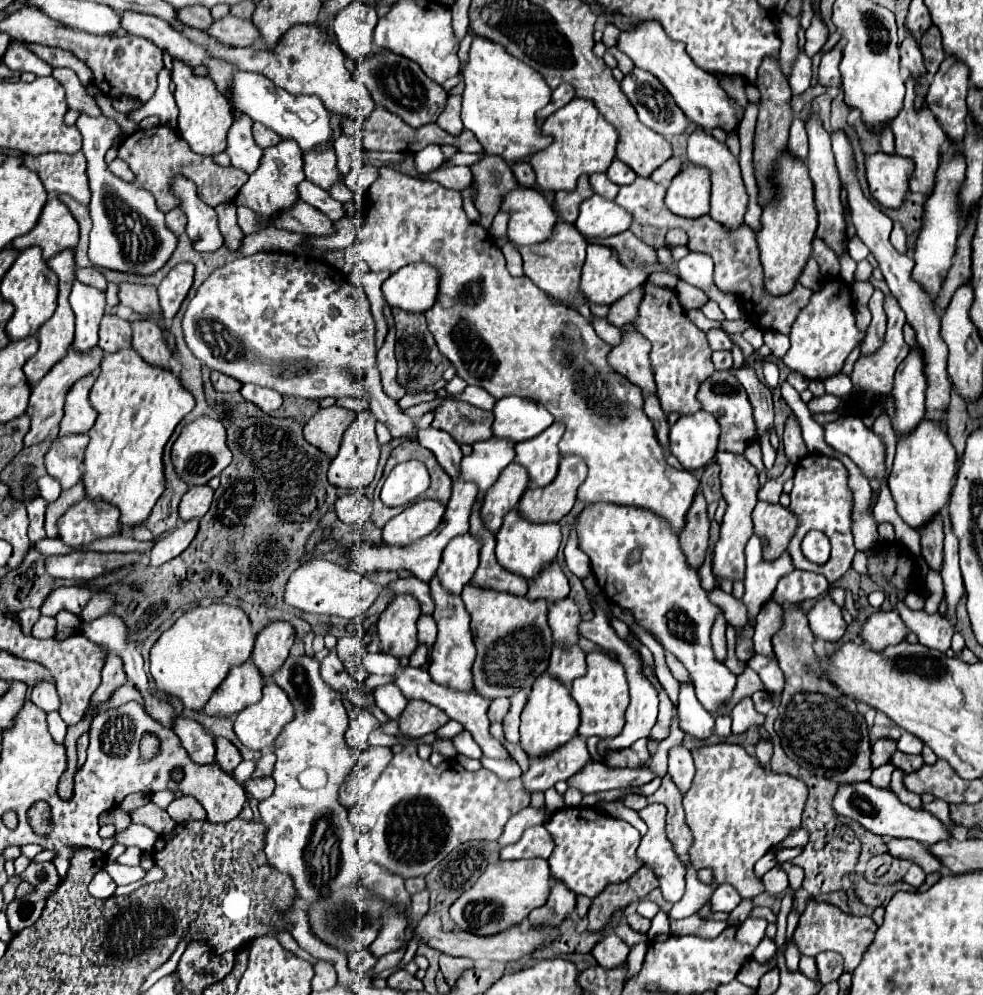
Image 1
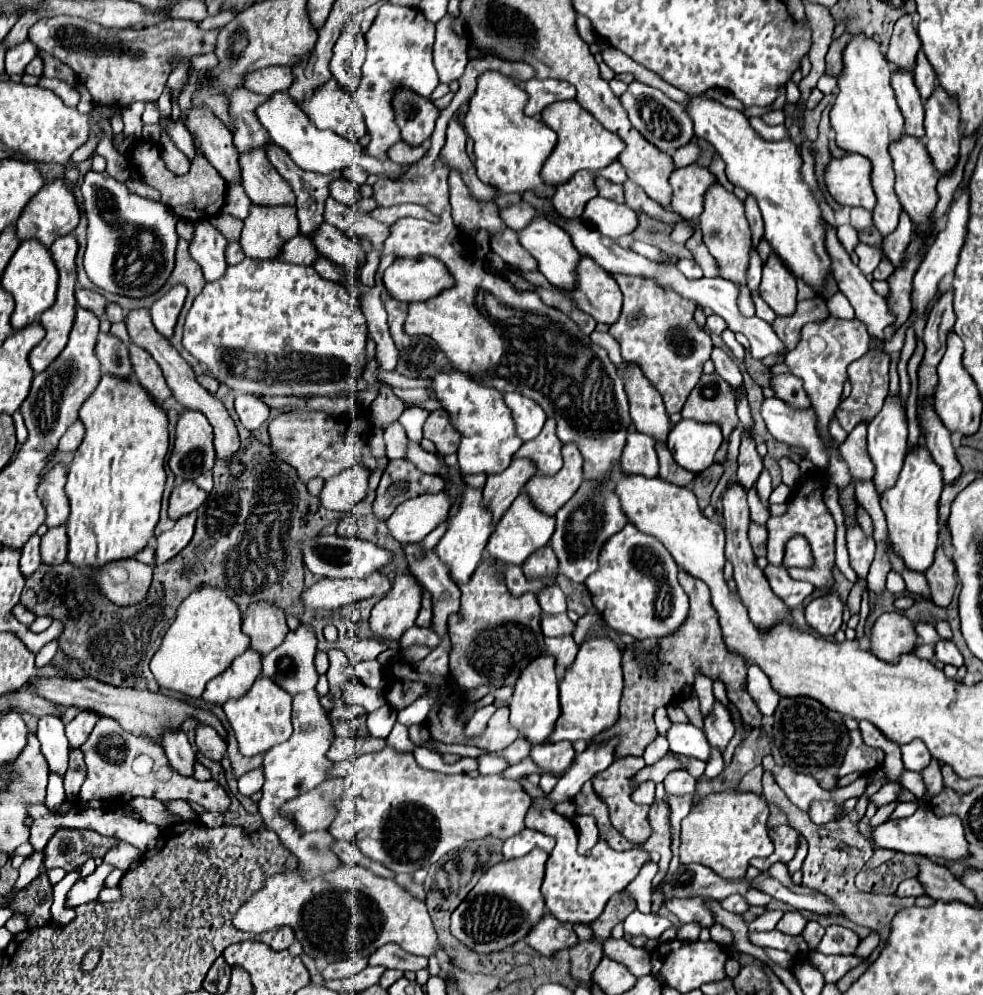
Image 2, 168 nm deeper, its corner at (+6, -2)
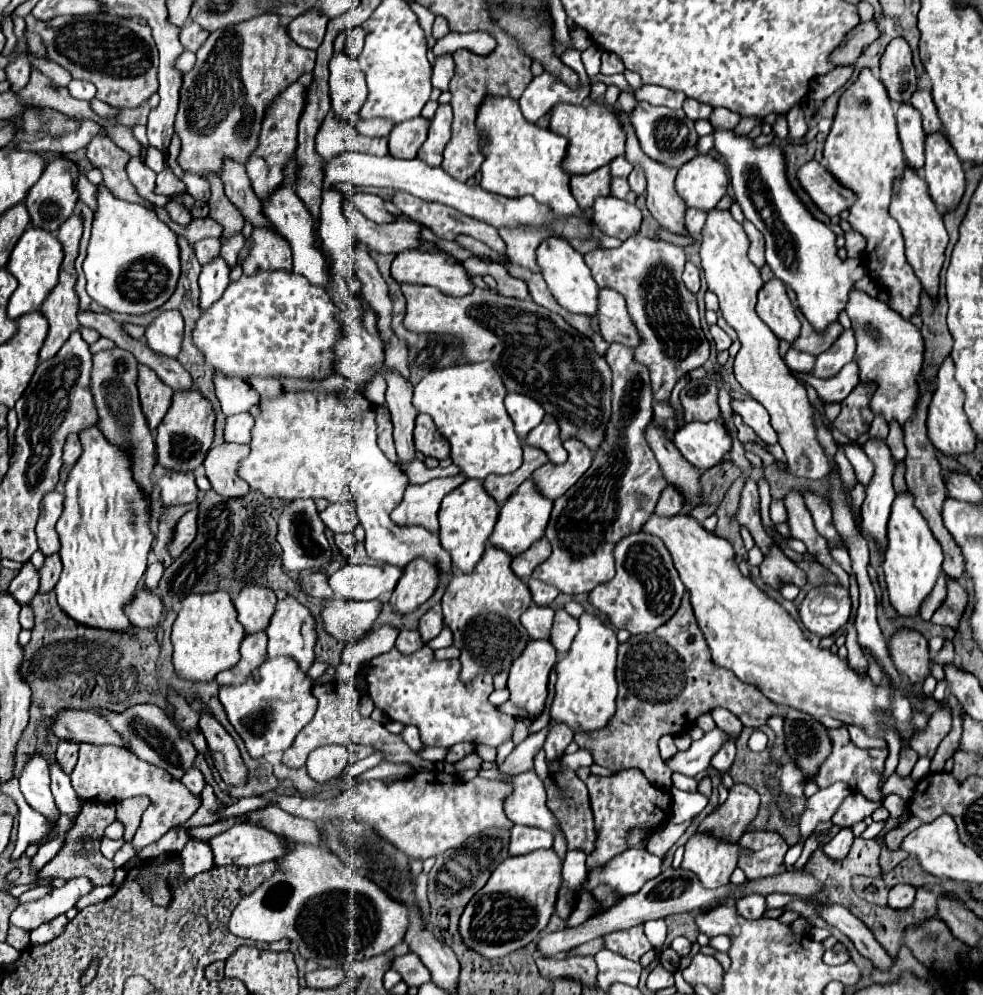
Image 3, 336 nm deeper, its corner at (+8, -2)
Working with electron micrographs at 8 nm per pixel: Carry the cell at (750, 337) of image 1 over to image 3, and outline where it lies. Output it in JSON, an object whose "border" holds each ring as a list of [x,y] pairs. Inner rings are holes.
{"border":[[[849,362],[839,374],[835,374],[831,378],[825,378],[825,380],[799,372],[794,372],[793,375],[804,380],[807,384],[811,384],[817,390],[817,394],[821,396],[823,404],[841,404],[851,394],[851,390],[859,384],[857,382],[857,364],[855,362]]]}

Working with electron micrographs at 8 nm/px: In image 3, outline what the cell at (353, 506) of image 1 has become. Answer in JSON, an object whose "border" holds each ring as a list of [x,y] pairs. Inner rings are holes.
{"border":[[[337,534],[337,536],[335,536],[335,544],[337,544],[339,552],[341,552],[345,558],[351,558],[351,556],[353,556],[353,546],[355,546],[353,536],[349,536],[349,534]]]}

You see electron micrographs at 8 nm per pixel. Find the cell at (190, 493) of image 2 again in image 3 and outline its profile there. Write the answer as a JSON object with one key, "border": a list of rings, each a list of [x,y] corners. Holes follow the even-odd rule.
{"border":[[[165,470],[165,474],[159,478],[157,484],[161,488],[161,500],[167,508],[175,504],[189,504],[199,494],[193,472]]]}

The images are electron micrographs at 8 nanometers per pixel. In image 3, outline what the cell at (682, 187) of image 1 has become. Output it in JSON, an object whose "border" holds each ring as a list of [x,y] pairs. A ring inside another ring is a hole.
{"border":[[[701,154],[681,166],[675,186],[689,208],[709,212],[727,194],[729,178],[719,160],[709,154]]]}

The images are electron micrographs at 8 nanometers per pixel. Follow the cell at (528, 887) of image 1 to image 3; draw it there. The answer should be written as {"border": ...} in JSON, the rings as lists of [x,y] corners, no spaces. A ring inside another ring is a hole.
{"border":[[[553,848],[505,858],[465,908],[459,922],[463,942],[485,958],[501,958],[537,940],[555,912],[561,882],[561,858]]]}

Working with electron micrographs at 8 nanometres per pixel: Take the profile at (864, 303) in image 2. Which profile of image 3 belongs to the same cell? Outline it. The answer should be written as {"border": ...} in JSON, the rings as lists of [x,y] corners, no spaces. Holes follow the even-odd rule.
{"border":[[[851,290],[847,316],[851,318],[853,332],[857,338],[857,364],[859,364],[859,382],[877,384],[877,390],[871,396],[869,408],[875,416],[883,416],[887,424],[893,420],[903,428],[913,416],[919,400],[919,374],[923,368],[925,344],[921,332],[897,312],[877,298],[867,296],[865,292]]]}

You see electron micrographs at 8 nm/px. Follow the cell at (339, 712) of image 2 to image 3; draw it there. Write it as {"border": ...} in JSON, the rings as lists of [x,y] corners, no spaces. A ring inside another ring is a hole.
{"border":[[[289,656],[267,658],[251,676],[237,686],[221,686],[219,700],[225,706],[227,718],[243,738],[251,758],[261,758],[267,752],[285,752],[299,730],[313,718],[317,700],[311,694],[313,680],[299,670]]]}

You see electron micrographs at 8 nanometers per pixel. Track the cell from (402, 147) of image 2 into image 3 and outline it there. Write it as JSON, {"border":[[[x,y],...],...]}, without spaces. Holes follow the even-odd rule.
{"border":[[[333,114],[325,118],[317,134],[317,152],[325,162],[333,160],[343,152],[365,152],[373,156],[387,156],[387,138],[361,136],[351,124],[337,122]]]}

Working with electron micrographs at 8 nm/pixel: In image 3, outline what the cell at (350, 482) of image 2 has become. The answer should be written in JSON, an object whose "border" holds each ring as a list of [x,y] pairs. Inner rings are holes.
{"border":[[[329,504],[325,512],[321,512],[323,524],[333,534],[353,534],[357,528],[357,514],[353,504]]]}

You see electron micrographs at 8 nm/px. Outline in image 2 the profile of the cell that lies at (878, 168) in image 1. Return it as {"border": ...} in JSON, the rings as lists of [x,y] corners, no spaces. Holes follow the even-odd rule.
{"border":[[[847,154],[839,160],[831,160],[825,182],[831,196],[843,206],[873,210],[877,204],[871,184],[871,160],[861,154]]]}

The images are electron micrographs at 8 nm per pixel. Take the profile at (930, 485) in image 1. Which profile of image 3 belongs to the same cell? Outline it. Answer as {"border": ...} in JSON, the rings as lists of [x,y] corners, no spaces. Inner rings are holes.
{"border":[[[909,492],[899,494],[893,502],[887,538],[889,538],[889,544],[883,558],[883,570],[885,570],[889,602],[899,616],[917,616],[921,610],[921,604],[931,594],[937,582],[937,576],[943,564],[943,552],[939,542],[933,538],[925,518],[913,506],[913,496]]]}

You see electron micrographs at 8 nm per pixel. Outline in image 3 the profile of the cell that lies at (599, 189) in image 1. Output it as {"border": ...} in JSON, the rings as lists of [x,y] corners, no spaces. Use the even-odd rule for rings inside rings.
{"border":[[[613,178],[611,180],[611,194],[625,200],[625,202],[635,202],[637,200],[637,194],[629,188],[627,178]]]}

